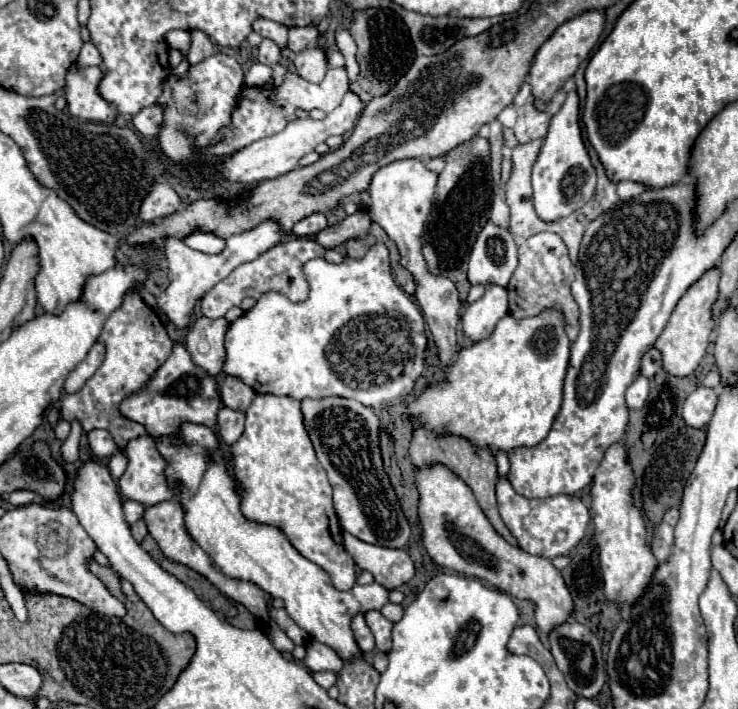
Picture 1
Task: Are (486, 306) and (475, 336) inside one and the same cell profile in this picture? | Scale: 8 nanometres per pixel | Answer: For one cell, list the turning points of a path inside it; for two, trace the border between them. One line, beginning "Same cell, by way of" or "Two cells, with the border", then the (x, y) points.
Same cell, by way of (480, 321)

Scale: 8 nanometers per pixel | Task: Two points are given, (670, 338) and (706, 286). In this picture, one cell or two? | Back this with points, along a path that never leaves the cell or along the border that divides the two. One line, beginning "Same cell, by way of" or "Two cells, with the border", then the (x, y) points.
Same cell, by way of (674, 333)

